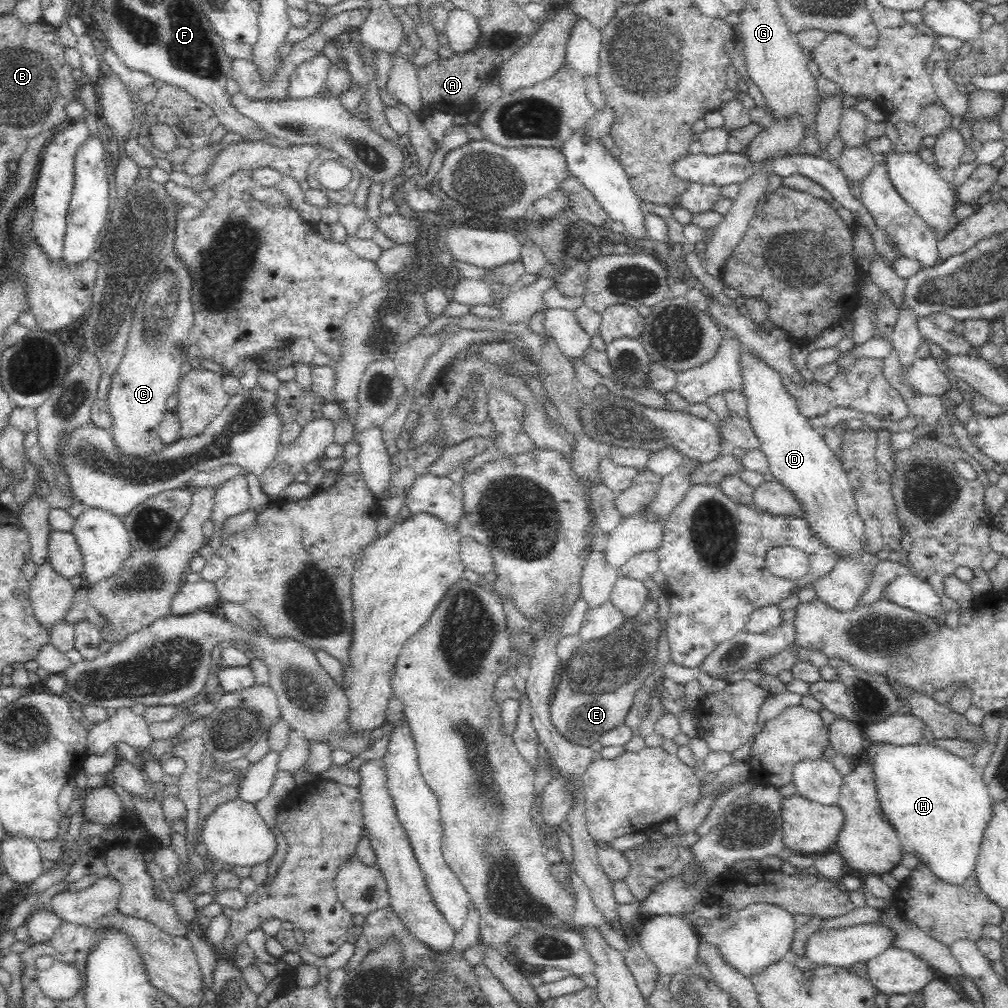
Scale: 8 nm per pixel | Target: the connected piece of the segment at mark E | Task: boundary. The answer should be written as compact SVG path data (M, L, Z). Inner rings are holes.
M654 620L652 624L630 624L625 621L616 632L604 638L583 641L573 656L562 663L549 704L550 721L560 735L580 746L590 747L598 741L602 746L625 746L633 734L623 720L635 693L646 683L646 676L654 672L659 627L664 629L665 623Z

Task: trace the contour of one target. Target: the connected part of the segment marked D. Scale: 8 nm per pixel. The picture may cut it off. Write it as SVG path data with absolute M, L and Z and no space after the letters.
M744 351L740 368L743 395L748 405L748 419L759 438L762 452L767 456L769 471L800 503L802 519L820 543L832 549L839 560L856 560L866 554L865 524L860 518L854 489L847 472L828 448L823 435L812 429L802 415L797 402L784 389L778 371L770 368L754 354Z

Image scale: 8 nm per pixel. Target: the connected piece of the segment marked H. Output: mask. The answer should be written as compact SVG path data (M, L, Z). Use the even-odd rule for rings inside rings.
M878 743L868 745L868 751L868 755L871 755L879 803L896 830L903 852L915 854L920 863L924 863L940 880L948 884L959 885L967 881L975 872L984 832L993 815L993 799L989 795L982 771L970 760L926 743Z

